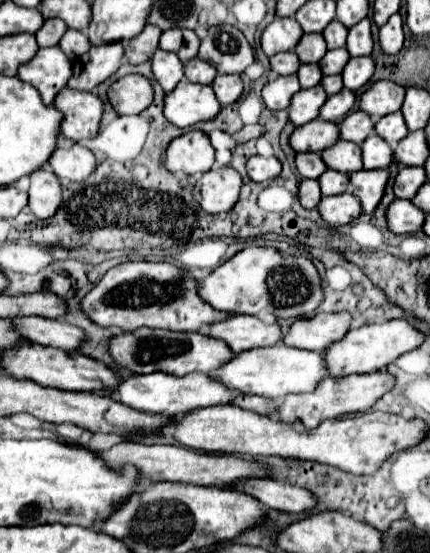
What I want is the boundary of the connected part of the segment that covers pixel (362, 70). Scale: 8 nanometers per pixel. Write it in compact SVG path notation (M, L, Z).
M353 57L341 75L345 87L357 91L369 83L373 73L375 73L375 61L371 57Z

